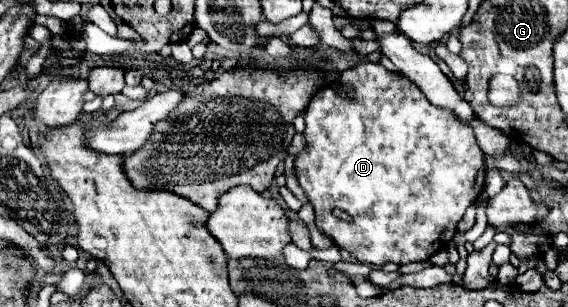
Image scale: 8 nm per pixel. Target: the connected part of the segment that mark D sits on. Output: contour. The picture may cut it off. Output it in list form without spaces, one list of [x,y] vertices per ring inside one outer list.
[[[365,62],[359,66],[353,66],[349,70],[345,70],[339,80],[327,88],[321,88],[321,92],[317,92],[307,110],[307,128],[305,128],[305,140],[307,146],[305,150],[295,158],[295,170],[297,170],[297,178],[299,184],[303,188],[303,192],[307,194],[311,206],[315,208],[315,224],[317,228],[329,236],[335,246],[347,250],[353,258],[357,258],[359,262],[369,262],[375,266],[381,266],[385,262],[395,262],[395,264],[407,264],[407,262],[417,262],[417,260],[427,260],[431,258],[437,250],[443,250],[449,246],[455,230],[457,230],[457,222],[463,218],[465,210],[479,198],[479,194],[483,192],[483,182],[485,182],[485,154],[477,144],[477,138],[473,134],[473,128],[467,124],[461,124],[451,112],[445,112],[437,106],[433,106],[425,94],[413,84],[409,82],[409,78],[389,72],[385,70],[381,64],[373,64],[373,62]]]

